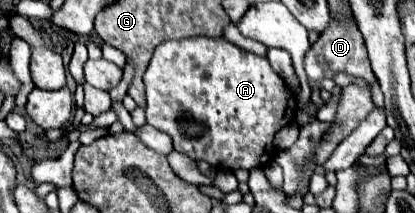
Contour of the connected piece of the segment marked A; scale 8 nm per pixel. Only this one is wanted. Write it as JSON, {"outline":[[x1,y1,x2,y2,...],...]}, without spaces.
{"outline":[[223,37,163,41,149,61,143,83,147,93,147,123,167,133,173,139,175,151,185,153,193,161,203,159,217,169,237,171,267,167,279,153,273,147,275,135,279,129,293,123,297,113,297,99,287,89,283,79,273,73,269,61,225,41]]}

